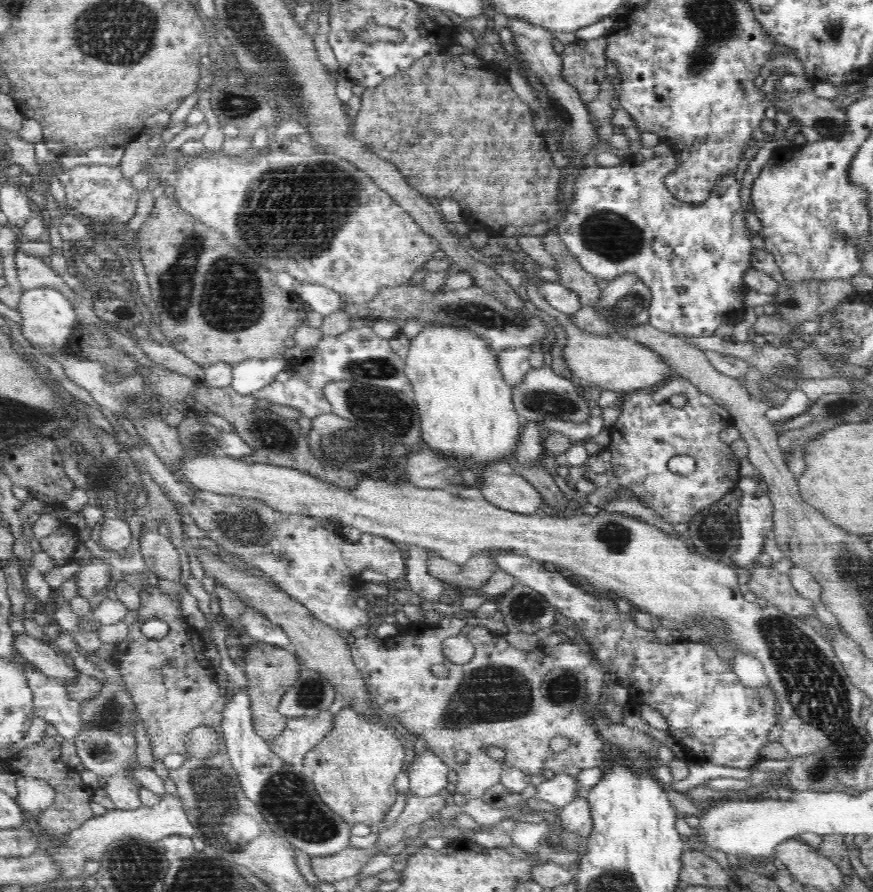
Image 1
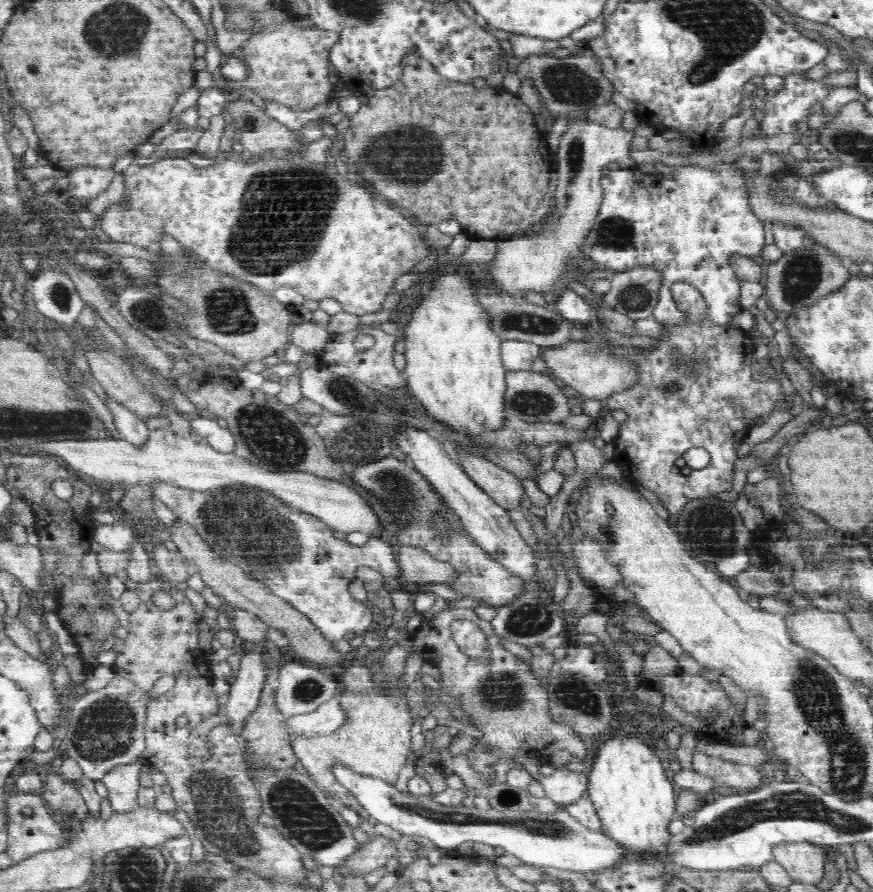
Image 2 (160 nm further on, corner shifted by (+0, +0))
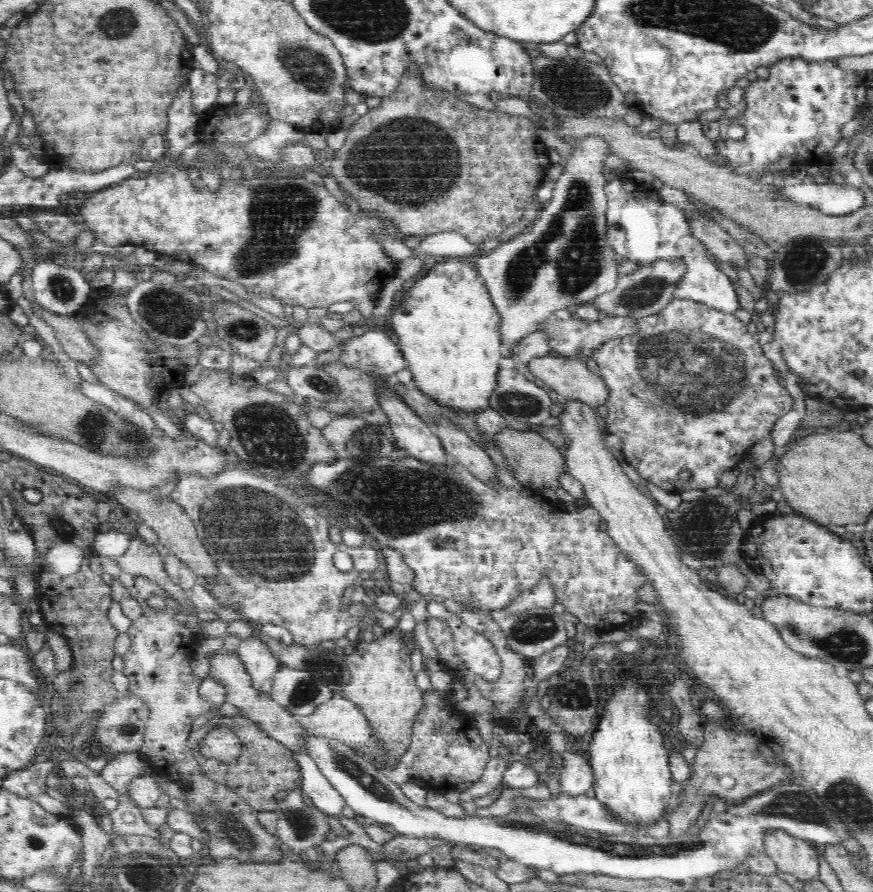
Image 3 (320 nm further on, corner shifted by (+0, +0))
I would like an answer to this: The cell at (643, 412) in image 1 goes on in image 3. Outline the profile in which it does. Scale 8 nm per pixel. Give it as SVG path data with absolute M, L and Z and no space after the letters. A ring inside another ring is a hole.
M690 299L673 300L667 304L660 313L644 318L632 318L634 323L639 324L640 330L636 334L630 334L626 338L616 338L607 341L601 348L589 352L590 360L594 360L600 369L600 375L610 391L604 404L608 415L604 418L608 434L620 437L622 441L621 452L624 453L625 461L631 464L639 475L658 488L680 494L684 490L705 490L718 486L718 479L726 470L733 469L744 461L750 450L764 438L768 438L774 430L776 420L780 420L784 414L792 410L794 400L784 386L778 383L777 374L773 364L765 358L759 345L757 336L748 332L747 324L741 322L735 314L722 314L720 311L708 307L706 304L692 301ZM682 470L690 470L688 480L680 479Z

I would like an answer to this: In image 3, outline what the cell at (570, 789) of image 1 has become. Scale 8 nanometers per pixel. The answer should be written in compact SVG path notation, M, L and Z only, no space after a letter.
M565 751L561 754L563 767L559 770L562 794L576 796L591 794L593 789L593 772L589 759Z

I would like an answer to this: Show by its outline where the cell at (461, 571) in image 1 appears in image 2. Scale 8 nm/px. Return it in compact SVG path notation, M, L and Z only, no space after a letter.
M395 547L402 579L409 589L426 583L448 583L456 578L456 570L449 562L440 562L421 548Z

